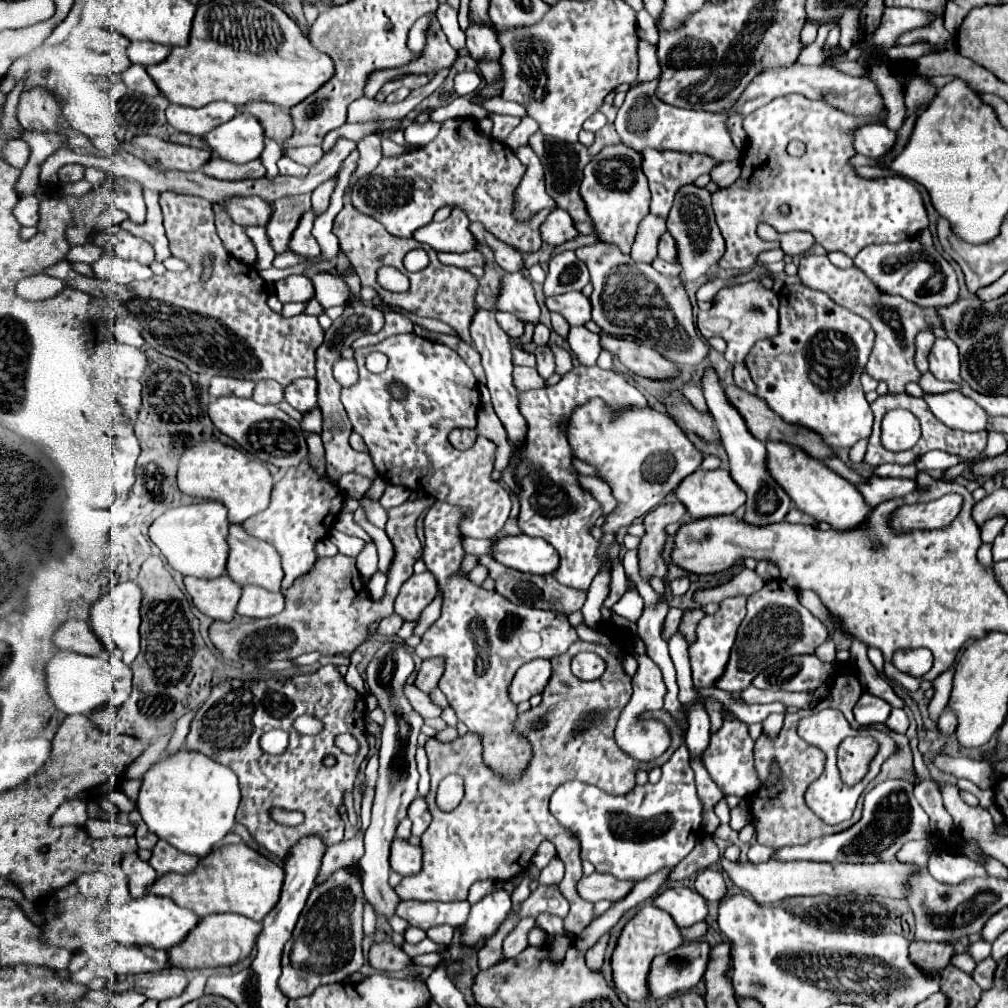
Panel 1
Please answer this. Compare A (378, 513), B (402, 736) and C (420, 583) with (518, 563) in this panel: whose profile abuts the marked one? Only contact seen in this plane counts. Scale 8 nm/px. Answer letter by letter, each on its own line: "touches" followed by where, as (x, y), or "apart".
A: apart
B: apart
C: apart

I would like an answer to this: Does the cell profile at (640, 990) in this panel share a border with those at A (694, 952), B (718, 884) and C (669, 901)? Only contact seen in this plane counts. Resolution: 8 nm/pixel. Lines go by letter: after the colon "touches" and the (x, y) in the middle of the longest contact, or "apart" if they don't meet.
A: touches (651, 965)
B: apart
C: touches (667, 912)

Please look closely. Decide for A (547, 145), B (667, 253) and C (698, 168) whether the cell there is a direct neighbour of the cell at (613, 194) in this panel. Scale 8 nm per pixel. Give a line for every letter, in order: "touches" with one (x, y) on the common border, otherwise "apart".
A: touches (582, 178)
B: apart
C: touches (646, 179)

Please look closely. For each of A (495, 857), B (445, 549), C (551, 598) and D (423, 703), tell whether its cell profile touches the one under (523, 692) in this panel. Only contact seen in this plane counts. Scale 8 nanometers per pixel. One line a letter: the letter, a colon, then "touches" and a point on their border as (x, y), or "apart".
A: touches (549, 677)
B: touches (516, 672)
C: apart
D: apart

